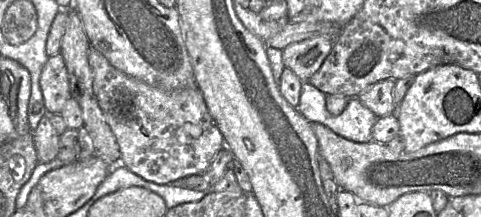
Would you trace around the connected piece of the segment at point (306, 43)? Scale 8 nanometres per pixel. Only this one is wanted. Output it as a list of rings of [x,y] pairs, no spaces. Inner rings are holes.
[[[321,35],[292,43],[282,50],[283,65],[307,82],[331,52],[334,41],[334,37]]]

